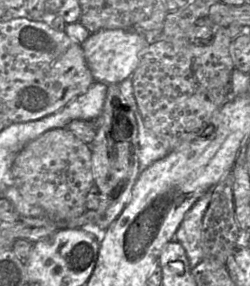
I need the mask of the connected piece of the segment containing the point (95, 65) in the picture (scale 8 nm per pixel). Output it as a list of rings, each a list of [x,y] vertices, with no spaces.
[[[106,29],[91,33],[80,45],[94,80],[111,85],[119,84],[124,79],[131,77],[139,64],[140,52],[147,44],[152,42],[154,41],[148,40],[145,37],[145,33],[135,30]]]

